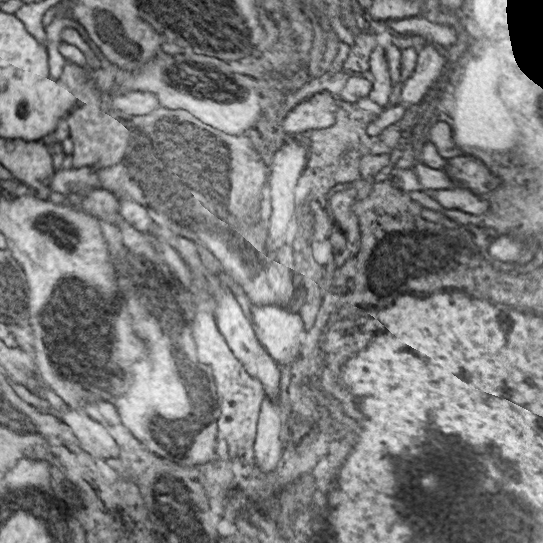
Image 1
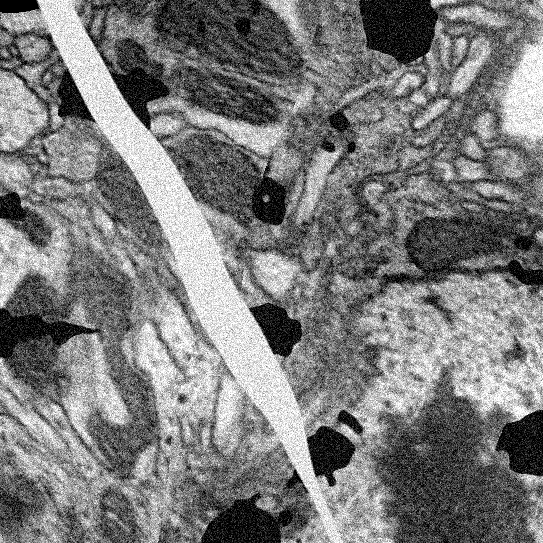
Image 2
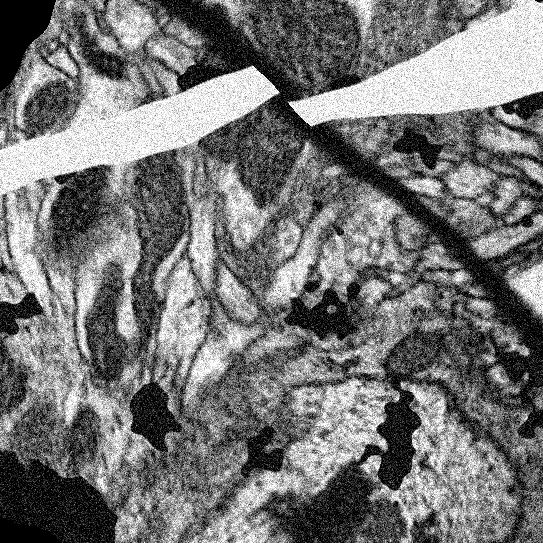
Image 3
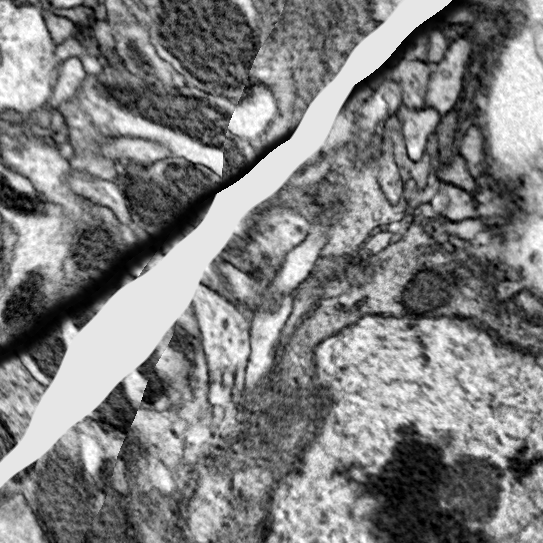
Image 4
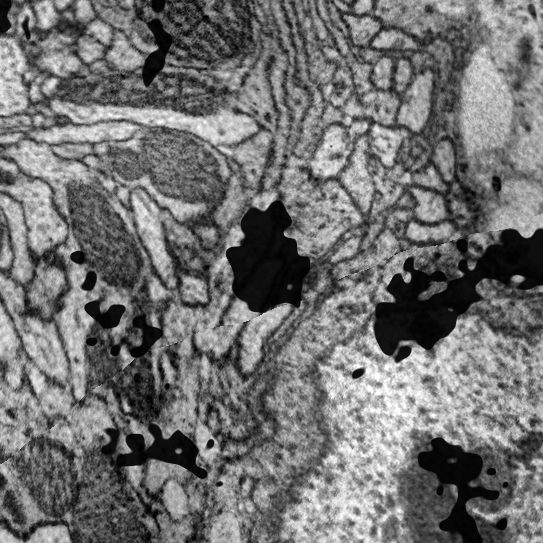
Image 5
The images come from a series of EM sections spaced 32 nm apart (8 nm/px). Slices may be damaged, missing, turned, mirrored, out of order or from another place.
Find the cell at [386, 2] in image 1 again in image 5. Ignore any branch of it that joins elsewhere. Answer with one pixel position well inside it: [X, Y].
[362, 29]

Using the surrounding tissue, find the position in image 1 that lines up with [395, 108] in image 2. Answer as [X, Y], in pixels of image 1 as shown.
[345, 114]

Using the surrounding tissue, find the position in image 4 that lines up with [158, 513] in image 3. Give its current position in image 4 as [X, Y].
[237, 491]

